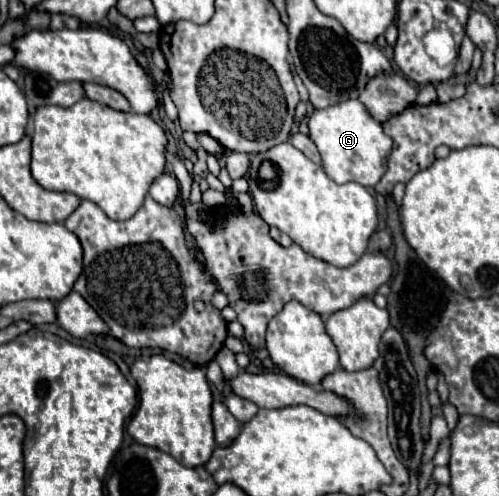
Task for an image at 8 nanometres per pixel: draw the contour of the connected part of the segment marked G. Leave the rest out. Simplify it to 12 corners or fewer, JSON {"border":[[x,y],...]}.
{"border":[[359,99],[313,111],[335,183],[375,187],[393,139]]}

